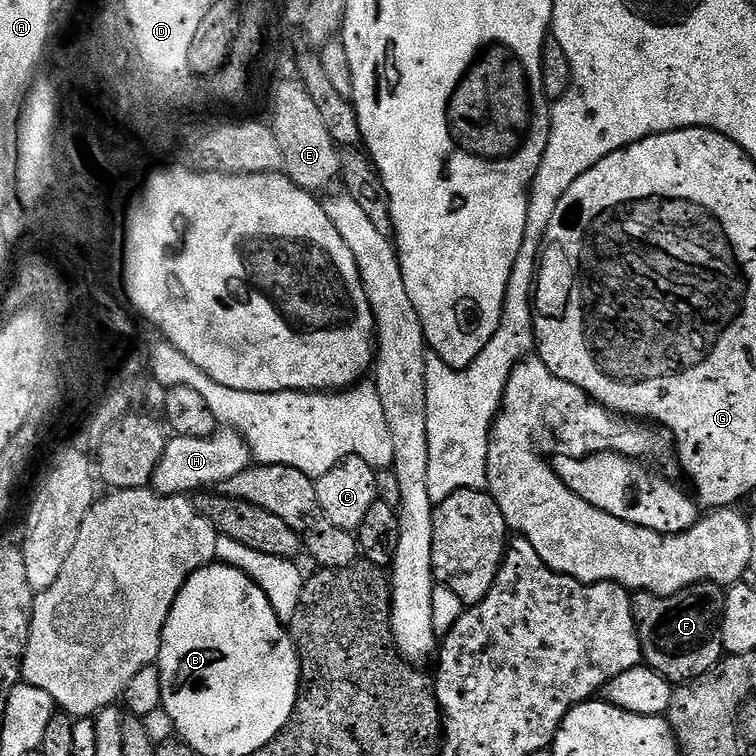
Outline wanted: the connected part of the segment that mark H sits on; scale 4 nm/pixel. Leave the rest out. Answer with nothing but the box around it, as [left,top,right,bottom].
[150,430,253,496]

